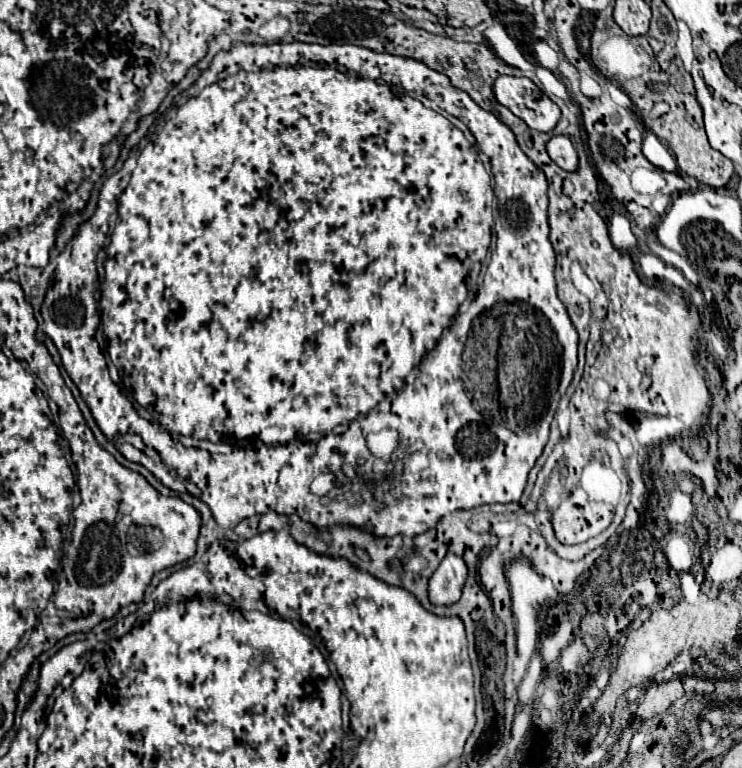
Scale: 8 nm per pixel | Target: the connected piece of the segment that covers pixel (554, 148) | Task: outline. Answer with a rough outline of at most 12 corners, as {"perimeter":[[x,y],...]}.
{"perimeter":[[564,135],[552,137],[548,155],[564,169],[578,169],[578,153]]}

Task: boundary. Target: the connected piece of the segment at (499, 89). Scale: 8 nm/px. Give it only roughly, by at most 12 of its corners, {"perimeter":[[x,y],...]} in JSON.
{"perimeter":[[502,75],[498,103],[530,129],[552,131],[560,109],[528,77]]}

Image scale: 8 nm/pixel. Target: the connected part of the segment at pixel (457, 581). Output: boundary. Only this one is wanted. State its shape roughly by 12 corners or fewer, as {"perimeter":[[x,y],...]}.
{"perimeter":[[446,553],[430,577],[434,605],[456,603],[468,577],[466,563]]}

